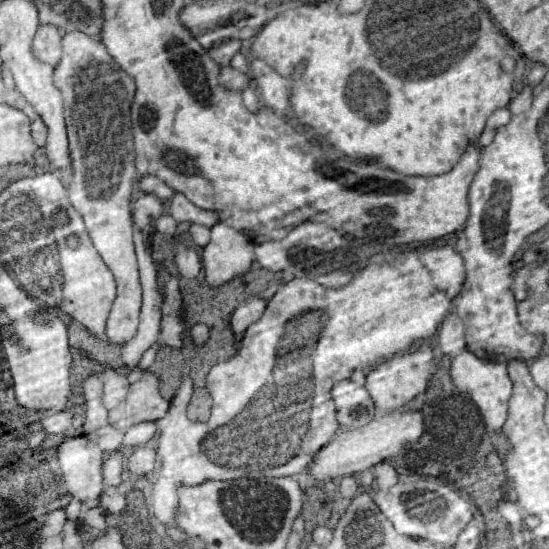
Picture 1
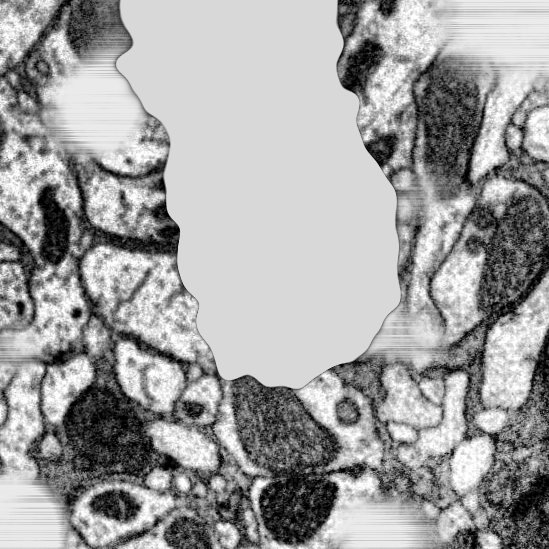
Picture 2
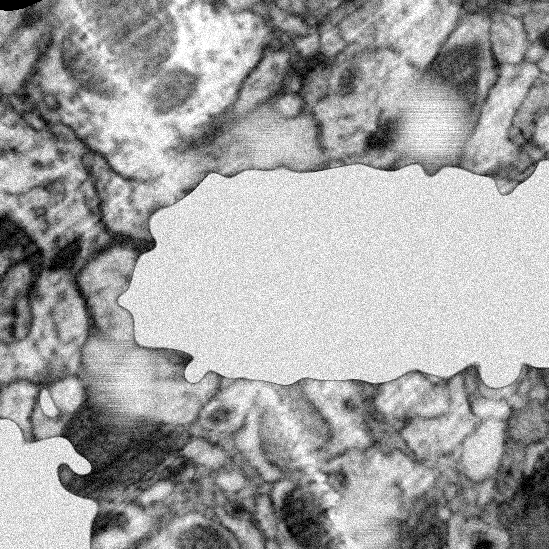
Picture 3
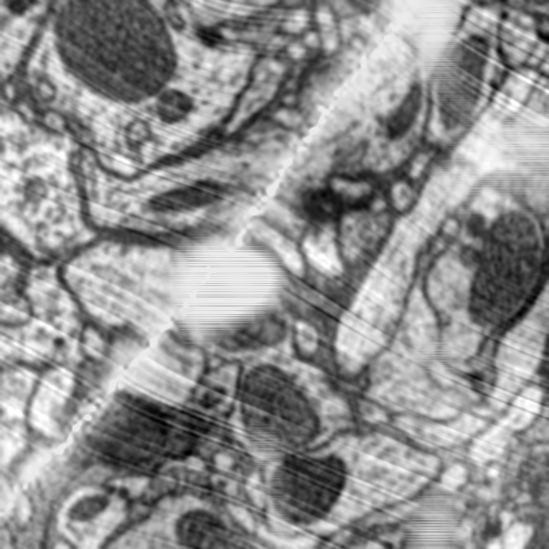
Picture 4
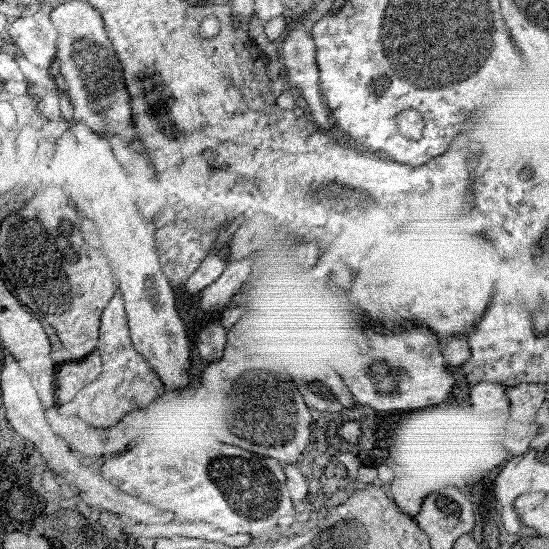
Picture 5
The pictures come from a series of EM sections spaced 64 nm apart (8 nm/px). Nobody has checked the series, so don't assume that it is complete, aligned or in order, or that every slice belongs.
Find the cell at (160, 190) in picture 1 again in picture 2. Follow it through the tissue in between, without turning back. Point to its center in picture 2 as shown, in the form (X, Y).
(403, 181)

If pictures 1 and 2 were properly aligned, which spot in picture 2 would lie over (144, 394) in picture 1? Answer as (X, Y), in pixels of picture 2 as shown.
(404, 394)

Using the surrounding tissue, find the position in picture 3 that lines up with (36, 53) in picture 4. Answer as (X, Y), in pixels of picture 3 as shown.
(39, 75)

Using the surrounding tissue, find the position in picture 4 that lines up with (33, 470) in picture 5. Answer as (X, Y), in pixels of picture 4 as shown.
(512, 458)

